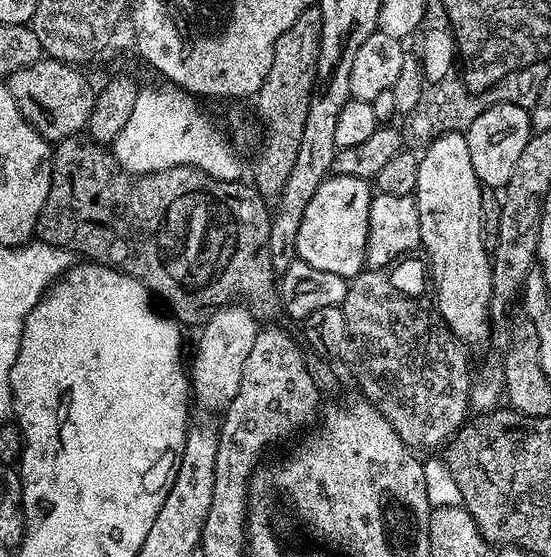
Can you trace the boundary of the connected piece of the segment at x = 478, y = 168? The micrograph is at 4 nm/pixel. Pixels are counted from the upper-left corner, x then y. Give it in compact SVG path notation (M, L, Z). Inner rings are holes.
M493 104L465 131L469 144L469 160L473 164L473 172L477 172L479 185L484 188L506 187L509 176L513 176L513 164L521 156L525 144L529 144L532 136L531 115L528 107L517 104Z

